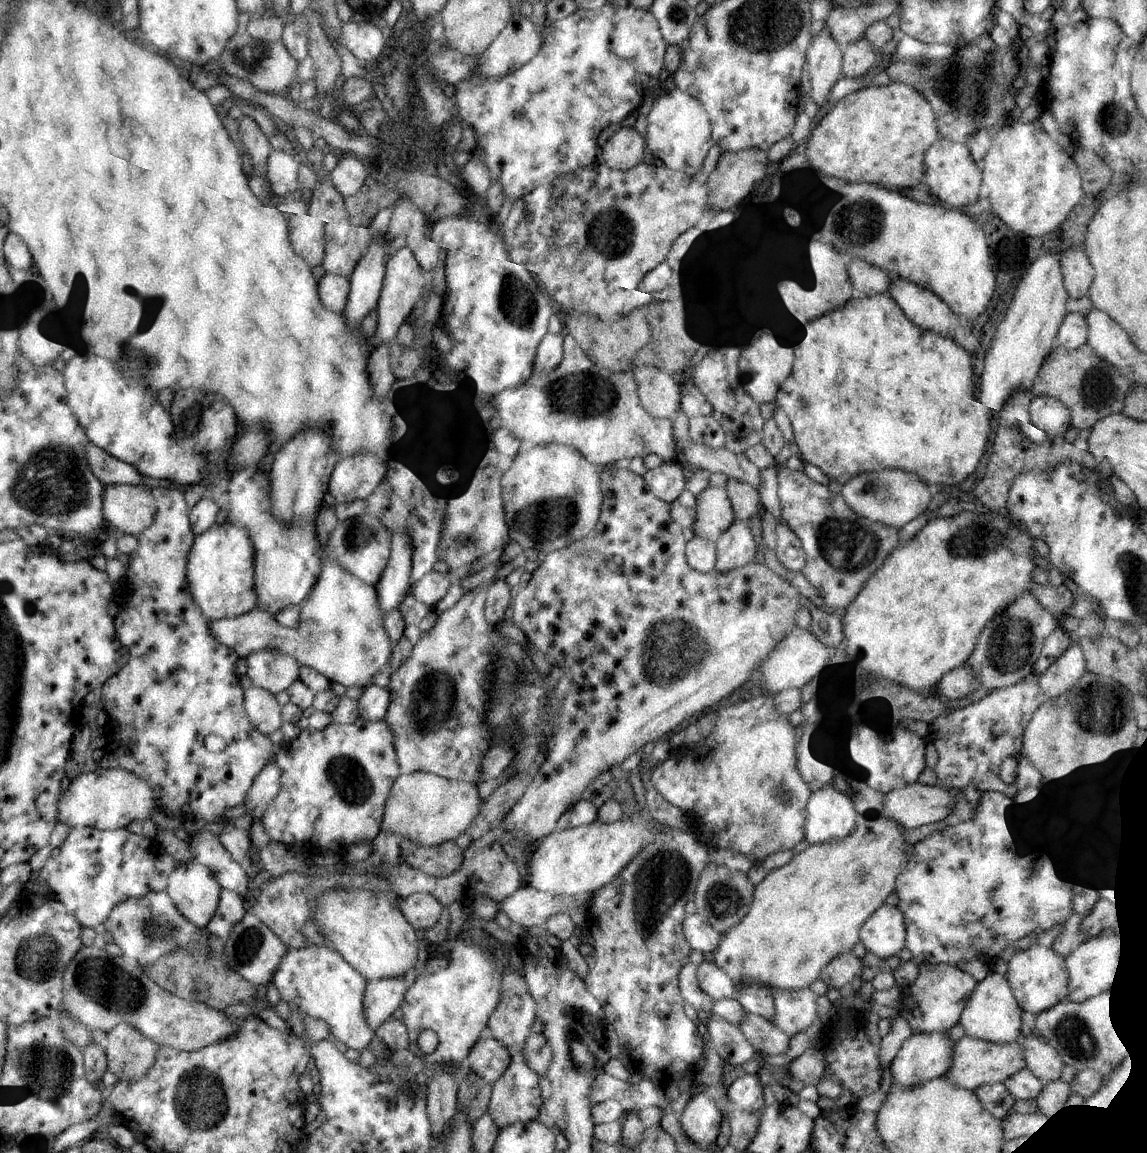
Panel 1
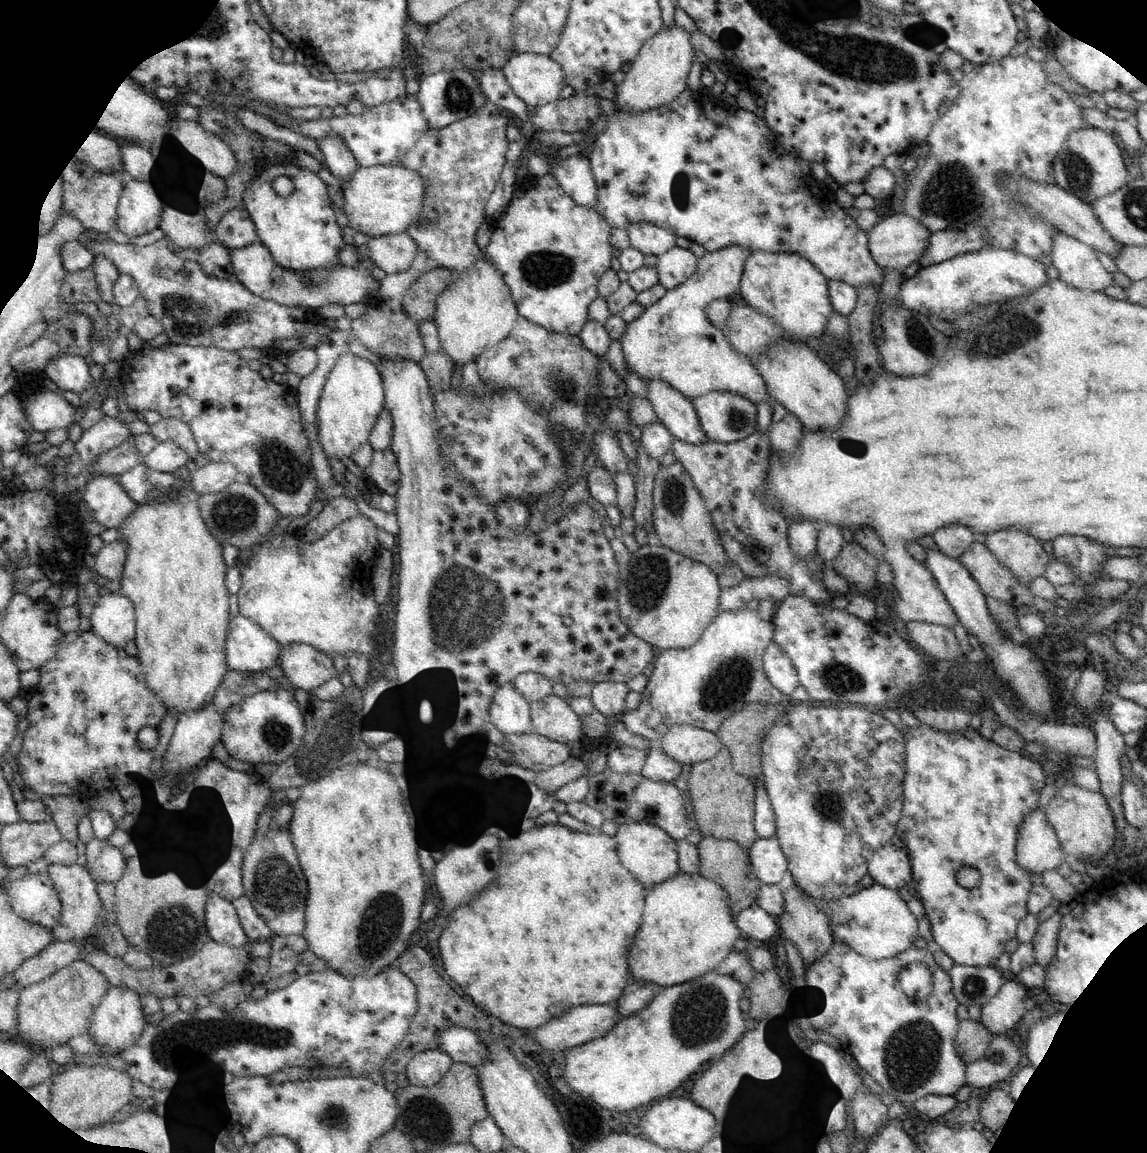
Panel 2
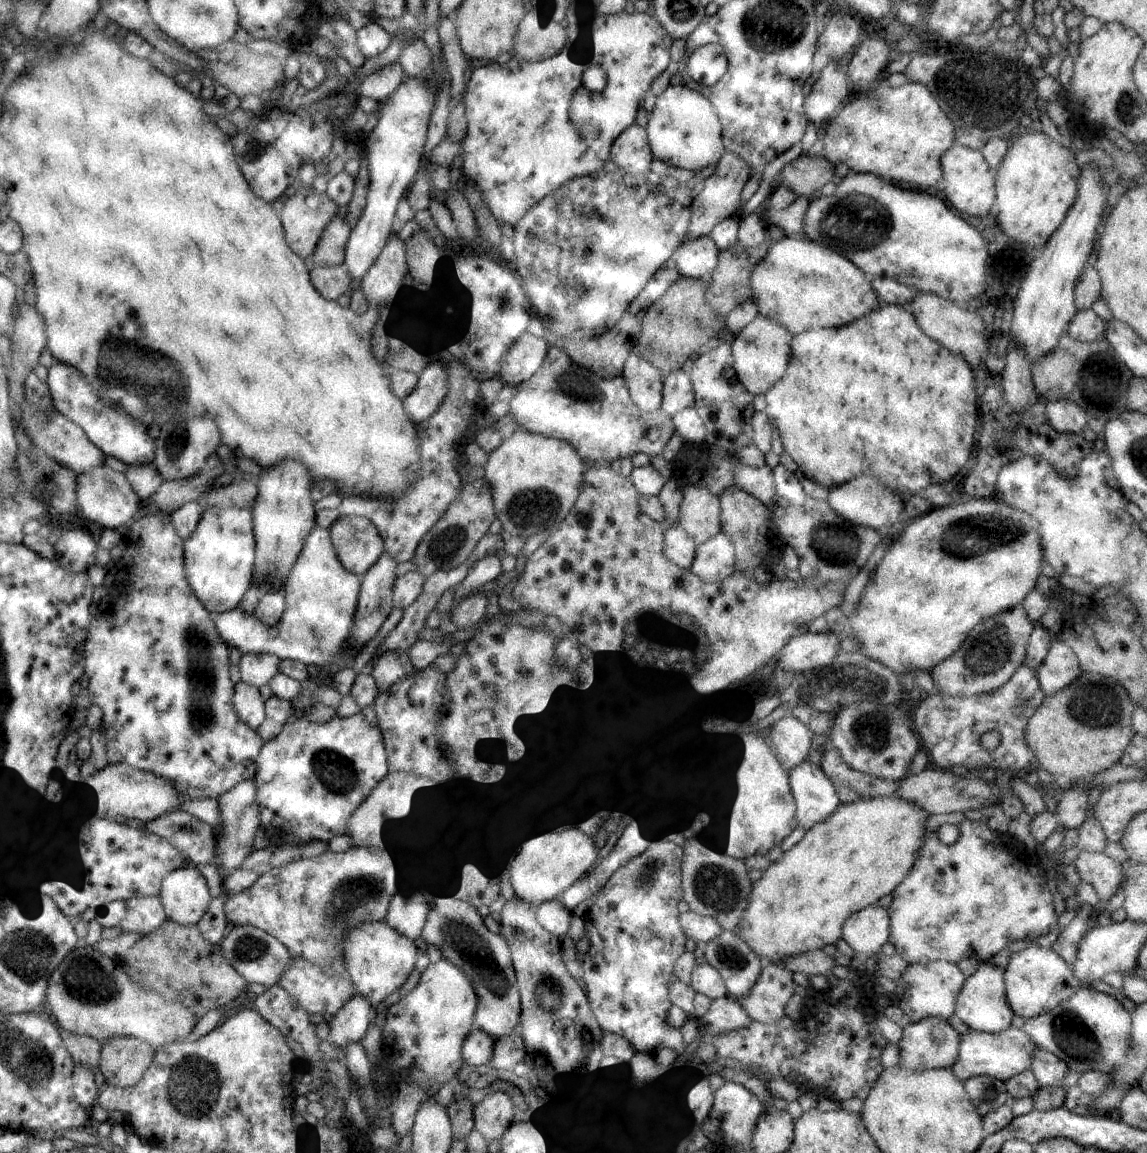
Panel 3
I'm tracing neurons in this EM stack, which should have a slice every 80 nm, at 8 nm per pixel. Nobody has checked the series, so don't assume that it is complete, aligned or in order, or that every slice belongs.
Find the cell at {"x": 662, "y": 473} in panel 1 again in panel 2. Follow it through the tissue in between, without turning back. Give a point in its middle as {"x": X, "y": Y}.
{"x": 608, "y": 697}

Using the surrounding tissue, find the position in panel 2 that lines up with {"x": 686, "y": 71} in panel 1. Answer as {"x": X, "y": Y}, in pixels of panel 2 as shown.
{"x": 918, "y": 962}

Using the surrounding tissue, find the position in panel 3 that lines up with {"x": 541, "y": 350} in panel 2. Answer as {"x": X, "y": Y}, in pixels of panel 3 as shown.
{"x": 405, "y": 732}

